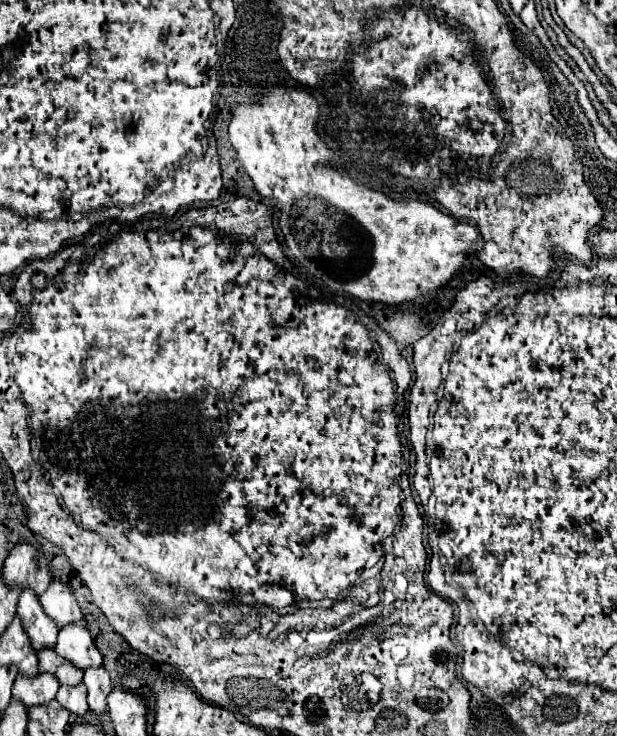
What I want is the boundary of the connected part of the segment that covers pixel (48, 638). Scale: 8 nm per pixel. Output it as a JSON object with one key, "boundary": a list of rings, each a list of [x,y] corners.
{"boundary":[[[23,590],[19,596],[19,606],[17,606],[17,616],[21,618],[21,626],[27,632],[33,650],[43,650],[43,648],[55,648],[57,642],[57,626],[51,618],[45,616],[39,598],[31,590]]]}

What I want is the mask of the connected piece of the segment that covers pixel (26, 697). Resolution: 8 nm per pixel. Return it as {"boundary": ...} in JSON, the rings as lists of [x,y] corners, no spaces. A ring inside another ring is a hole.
{"boundary":[[[19,674],[13,686],[13,698],[19,698],[29,710],[31,706],[43,706],[43,702],[55,700],[57,690],[59,682],[53,674],[37,674],[35,678],[23,678]]]}

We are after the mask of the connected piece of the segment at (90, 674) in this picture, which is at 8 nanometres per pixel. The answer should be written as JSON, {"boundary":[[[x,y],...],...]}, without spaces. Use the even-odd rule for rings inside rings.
{"boundary":[[[105,668],[99,670],[87,670],[83,676],[83,684],[87,686],[87,702],[89,710],[95,714],[97,720],[107,712],[107,694],[111,692],[111,680]]]}

